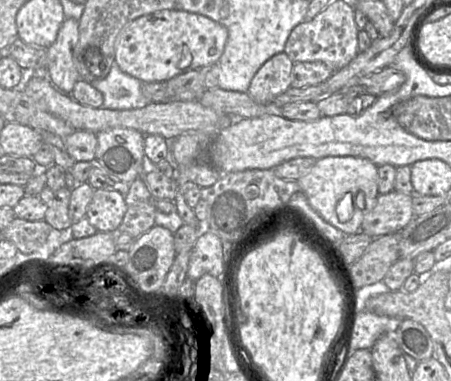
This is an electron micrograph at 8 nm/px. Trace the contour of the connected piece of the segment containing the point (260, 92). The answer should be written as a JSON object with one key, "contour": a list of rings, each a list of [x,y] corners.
{"contour":[[[284,52],[274,55],[256,72],[247,93],[259,104],[271,104],[291,87],[294,64]]]}

